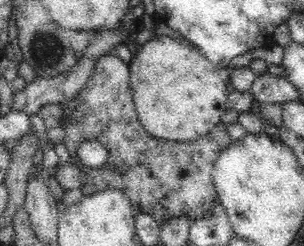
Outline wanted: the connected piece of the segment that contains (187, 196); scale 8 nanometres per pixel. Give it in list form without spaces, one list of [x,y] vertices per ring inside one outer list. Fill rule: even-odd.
[[[111,53],[103,55],[97,62],[88,78],[86,86],[70,98],[61,103],[63,117],[60,127],[64,129],[64,138],[61,143],[67,148],[71,160],[84,175],[81,185],[81,192],[84,196],[95,192],[114,187],[124,191],[128,195],[128,200],[132,201],[133,210],[140,206],[142,213],[152,215],[158,225],[166,225],[171,218],[188,215],[192,222],[200,217],[205,217],[211,213],[213,202],[216,198],[216,189],[213,183],[213,170],[217,156],[225,148],[231,145],[231,138],[226,125],[216,125],[208,134],[193,141],[168,141],[158,139],[146,132],[146,129],[139,121],[135,104],[133,101],[133,90],[131,89],[129,67],[124,64],[118,56]],[[86,140],[97,140],[106,147],[107,161],[98,168],[92,168],[78,162],[76,152],[80,143]]]

